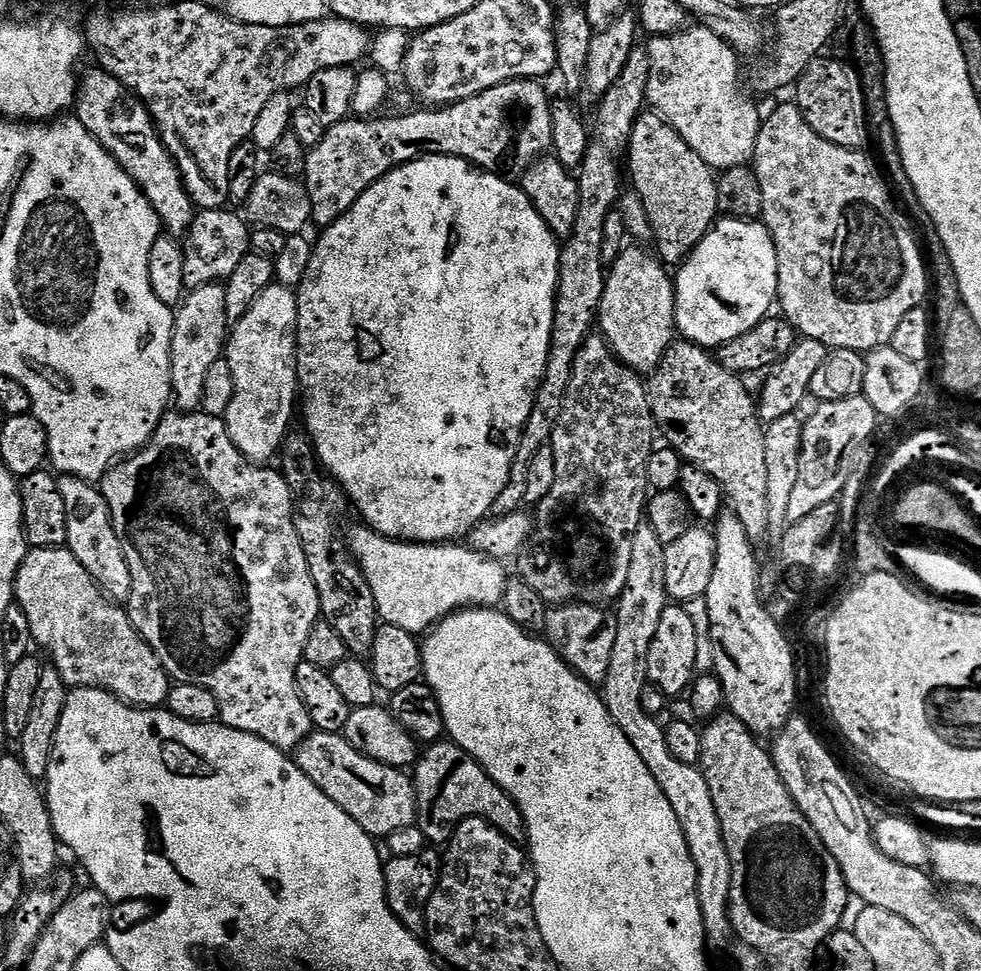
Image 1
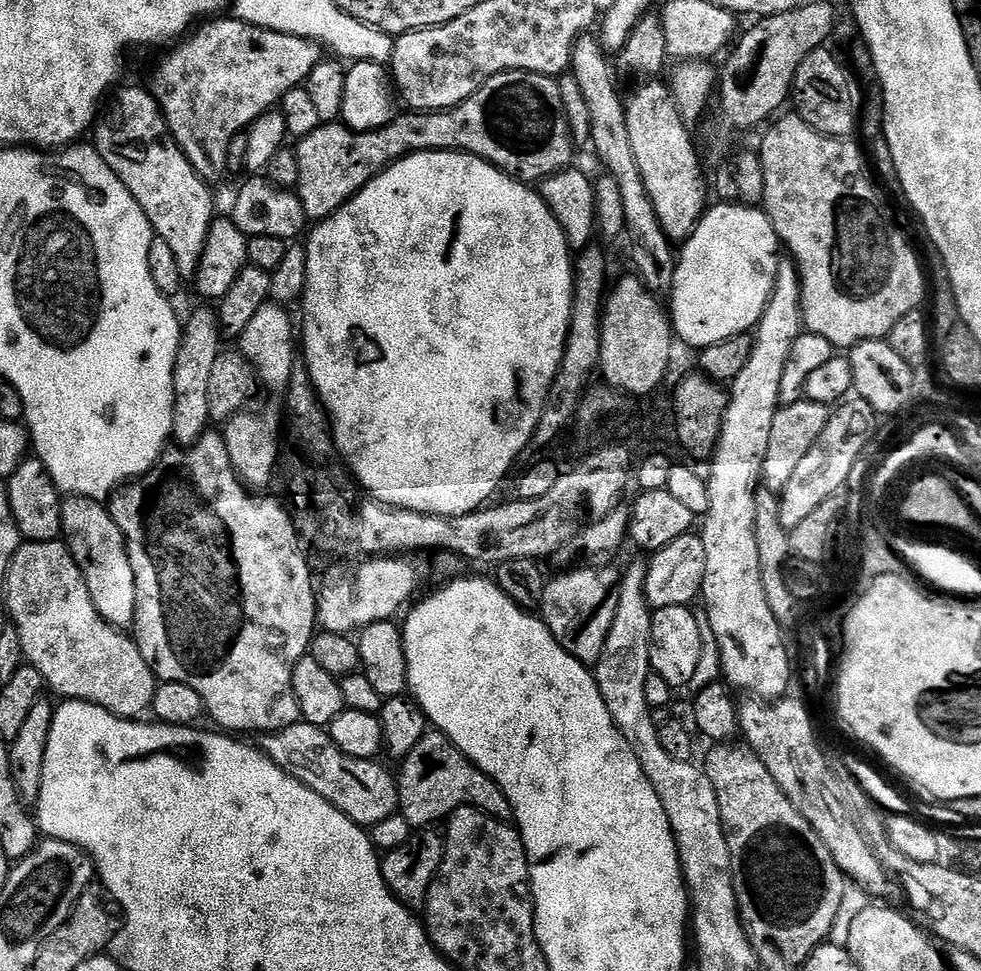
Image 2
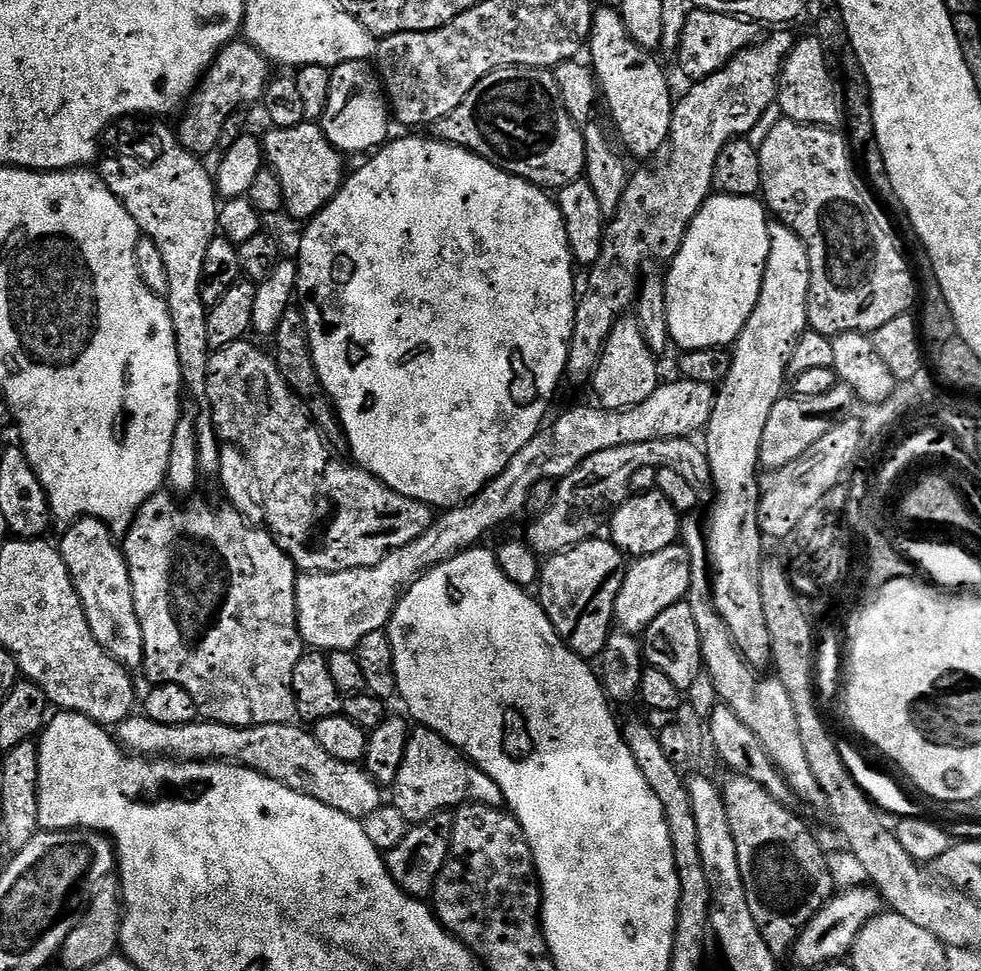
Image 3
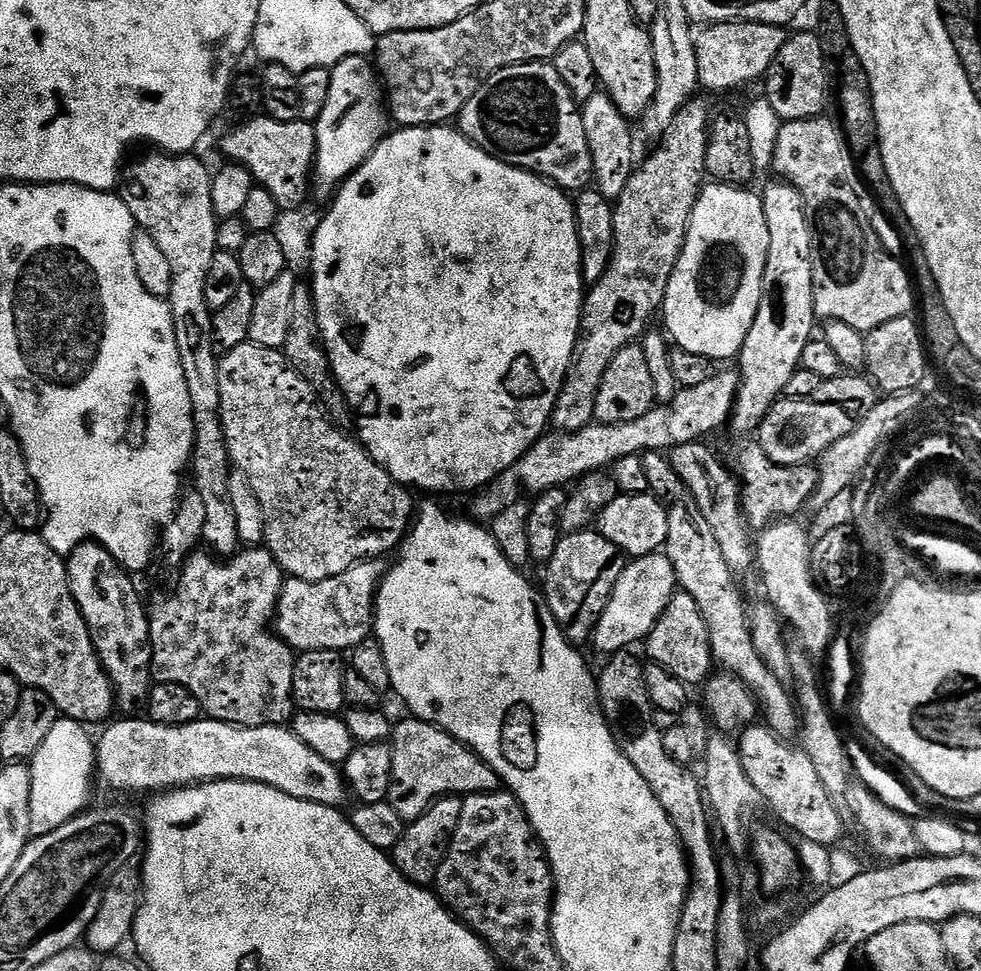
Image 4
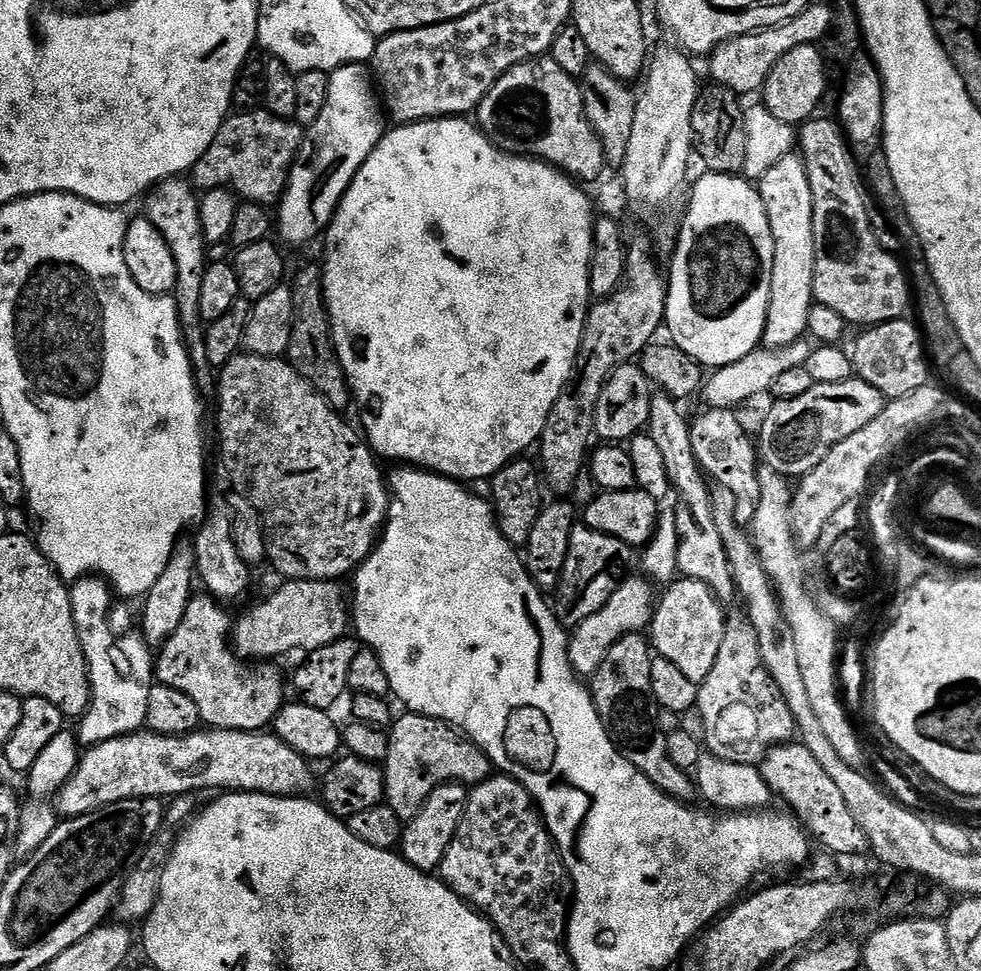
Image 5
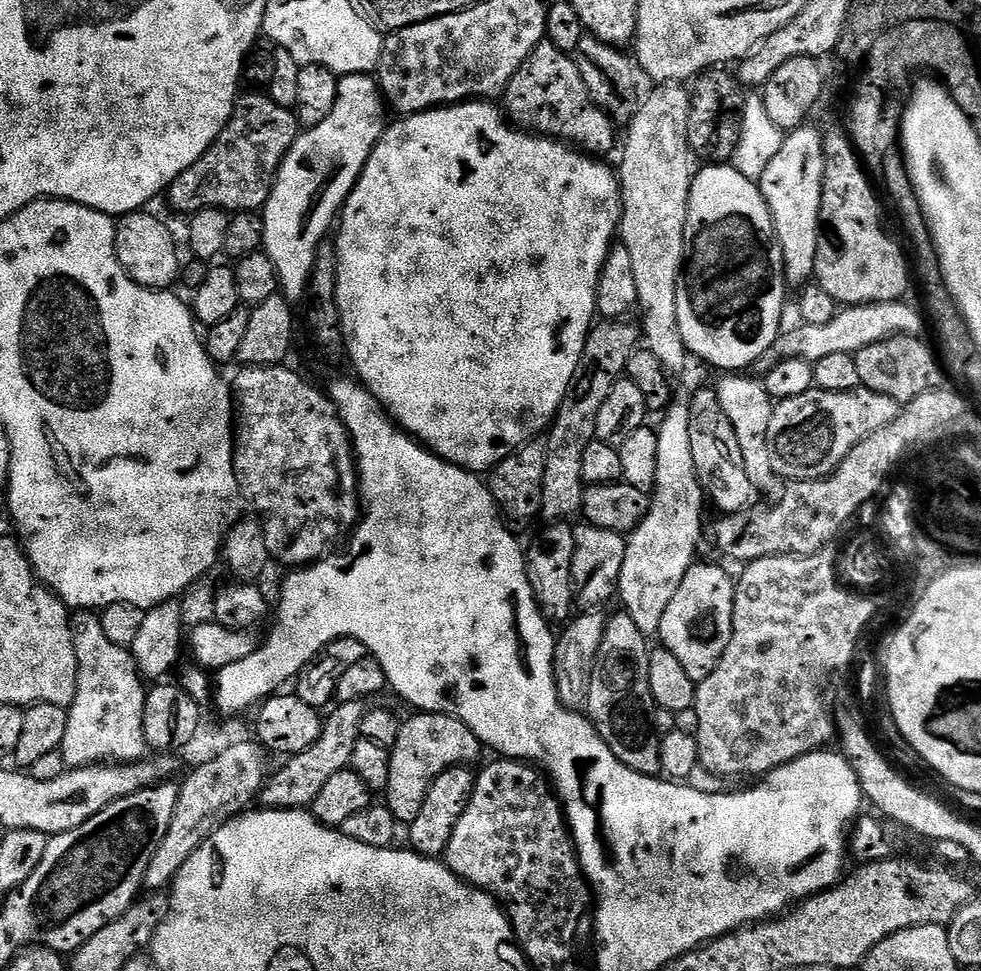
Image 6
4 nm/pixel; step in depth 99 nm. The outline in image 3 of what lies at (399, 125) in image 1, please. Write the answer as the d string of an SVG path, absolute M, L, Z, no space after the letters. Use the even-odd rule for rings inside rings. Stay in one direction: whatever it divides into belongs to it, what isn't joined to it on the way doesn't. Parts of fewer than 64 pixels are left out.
M499 68L486 74L486 78L482 78L482 82L478 82L478 86L474 86L474 90L470 90L462 102L458 102L455 110L450 110L450 114L431 125L430 132L435 139L453 144L455 148L465 148L467 152L481 156L511 176L528 180L545 190L570 186L570 182L584 175L584 133L581 125L576 124L570 114L566 114L562 94L558 94L558 82L554 82L554 74L546 68ZM303 122L289 128L269 127L269 132L262 136L264 145L264 159L267 167L278 174L278 180L282 182L282 194L284 195L284 212L292 215L294 219L307 222L322 211L330 201L338 194L346 179L344 172L345 153L339 152L332 145L330 138L326 138L323 127L316 122Z

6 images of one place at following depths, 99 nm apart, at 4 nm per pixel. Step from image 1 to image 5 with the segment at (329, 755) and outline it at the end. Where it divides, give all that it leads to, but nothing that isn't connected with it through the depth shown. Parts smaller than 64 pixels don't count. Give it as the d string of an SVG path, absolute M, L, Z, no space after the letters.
M213 728L211 730L197 730L188 732L185 736L163 736L157 732L141 730L131 732L128 736L119 736L118 738L110 738L101 744L91 745L87 749L88 752L79 757L76 762L74 774L61 787L54 797L54 807L61 817L71 818L73 816L85 816L91 812L96 812L99 808L110 806L114 802L122 802L123 800L146 800L149 798L175 798L177 796L186 796L189 794L200 794L203 788L220 788L216 790L235 790L237 792L261 792L267 796L295 796L308 794L312 787L317 787L318 776L312 773L313 765L302 754L298 754L298 750L294 750L290 746L286 746L286 742L282 742L268 730L258 732L239 732L238 730L222 730L221 728Z

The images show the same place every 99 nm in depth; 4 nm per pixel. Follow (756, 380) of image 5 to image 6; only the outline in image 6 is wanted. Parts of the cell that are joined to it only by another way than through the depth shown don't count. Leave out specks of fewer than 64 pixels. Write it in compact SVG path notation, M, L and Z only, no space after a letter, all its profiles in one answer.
M891 300L881 304L853 304L844 306L837 311L826 326L810 326L801 323L800 328L792 328L781 331L777 336L774 346L766 350L758 361L758 368L761 373L771 370L778 366L778 362L783 360L793 360L802 358L816 364L818 358L827 358L829 354L838 354L839 352L850 352L855 354L866 346L874 342L882 342L891 336L920 336L920 316L914 309L908 305L908 302Z

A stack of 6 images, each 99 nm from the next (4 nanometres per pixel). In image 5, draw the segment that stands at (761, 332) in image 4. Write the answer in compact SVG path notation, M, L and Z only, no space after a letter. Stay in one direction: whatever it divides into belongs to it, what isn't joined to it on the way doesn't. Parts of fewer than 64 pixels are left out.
M799 155L782 158L758 182L758 191L766 206L770 234L774 234L774 270L770 282L770 306L763 343L769 348L790 346L807 333L810 310L814 303L814 198L810 178Z

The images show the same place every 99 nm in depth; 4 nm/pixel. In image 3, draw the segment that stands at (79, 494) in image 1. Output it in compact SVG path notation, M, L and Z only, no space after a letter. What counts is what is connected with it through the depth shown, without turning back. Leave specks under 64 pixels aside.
M81 516L79 520L67 525L63 531L64 537L58 540L58 547L80 595L86 622L94 638L98 638L105 652L109 652L125 668L143 669L142 626L134 610L130 570L128 563L124 561L117 537L103 520L93 516Z

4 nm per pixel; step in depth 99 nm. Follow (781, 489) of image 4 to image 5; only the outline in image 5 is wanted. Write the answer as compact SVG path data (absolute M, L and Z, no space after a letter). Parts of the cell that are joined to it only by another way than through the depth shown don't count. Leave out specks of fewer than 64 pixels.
M705 407L690 420L690 446L694 446L694 458L700 464L700 471L707 474L719 487L734 494L736 520L739 524L751 525L756 503L760 497L758 486L758 448L744 433L737 413L731 408Z

